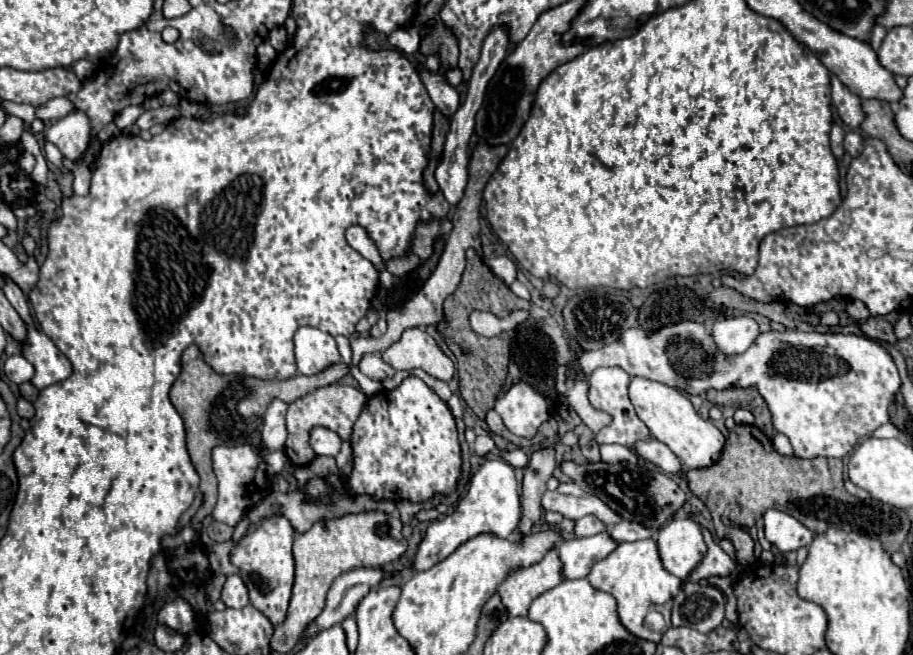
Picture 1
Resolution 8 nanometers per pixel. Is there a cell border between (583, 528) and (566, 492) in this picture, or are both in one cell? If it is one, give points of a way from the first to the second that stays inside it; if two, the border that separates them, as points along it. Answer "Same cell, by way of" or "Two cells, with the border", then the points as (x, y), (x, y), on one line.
Two cells, with the border (576, 522), (585, 517), (585, 515), (596, 515), (596, 518), (599, 518), (608, 526)

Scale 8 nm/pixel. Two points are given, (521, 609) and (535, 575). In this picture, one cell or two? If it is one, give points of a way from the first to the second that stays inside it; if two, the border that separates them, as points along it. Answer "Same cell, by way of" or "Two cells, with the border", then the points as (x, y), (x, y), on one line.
Same cell, by way of (520, 592)

